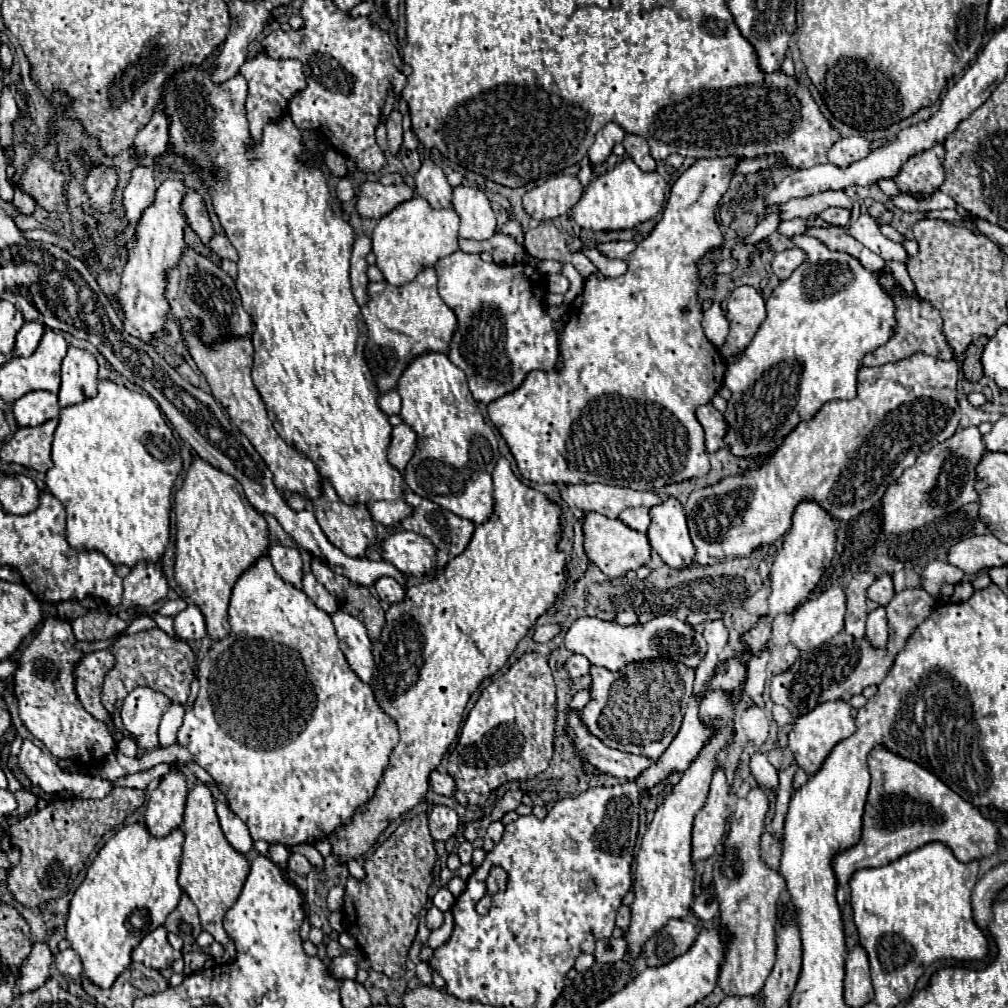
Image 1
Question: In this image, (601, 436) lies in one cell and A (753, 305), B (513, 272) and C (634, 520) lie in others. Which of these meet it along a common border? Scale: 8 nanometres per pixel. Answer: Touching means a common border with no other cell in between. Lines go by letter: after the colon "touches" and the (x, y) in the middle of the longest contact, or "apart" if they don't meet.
A: touches (721, 354)
B: touches (522, 383)
C: apart

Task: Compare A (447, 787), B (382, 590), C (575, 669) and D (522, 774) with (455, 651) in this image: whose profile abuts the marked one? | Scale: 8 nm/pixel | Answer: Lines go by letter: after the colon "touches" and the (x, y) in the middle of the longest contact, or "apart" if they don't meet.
A: touches (429, 777)
B: touches (399, 602)
C: apart
D: touches (457, 737)

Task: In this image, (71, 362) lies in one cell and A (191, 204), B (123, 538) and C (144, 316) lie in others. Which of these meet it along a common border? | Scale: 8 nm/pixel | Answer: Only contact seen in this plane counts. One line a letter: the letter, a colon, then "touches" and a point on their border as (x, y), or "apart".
A: apart
B: touches (84, 399)
C: apart

